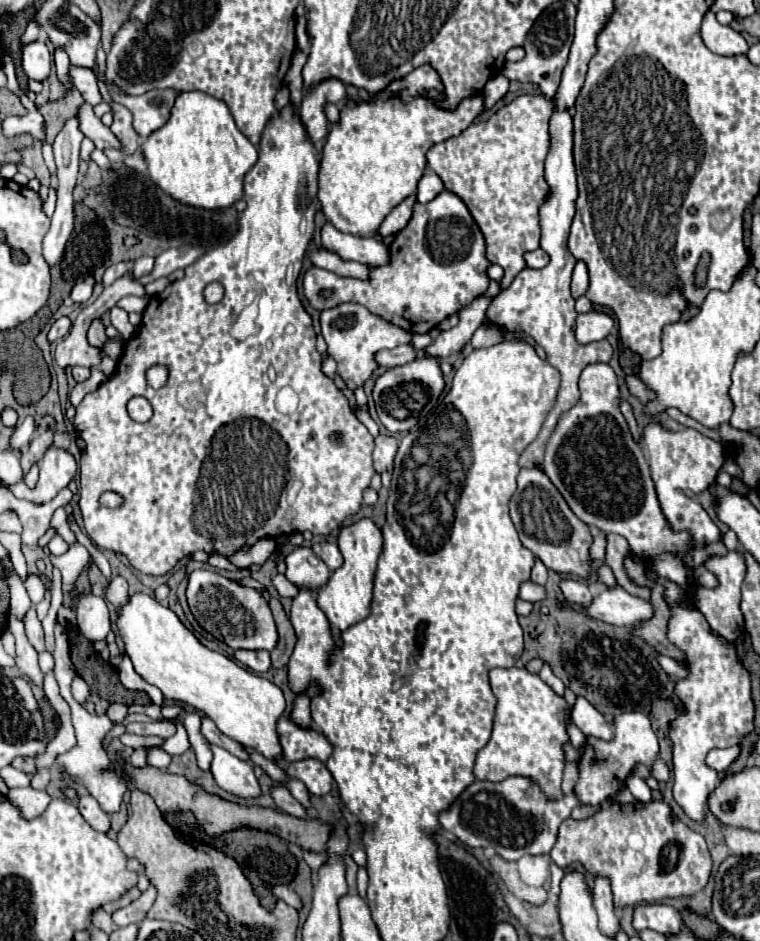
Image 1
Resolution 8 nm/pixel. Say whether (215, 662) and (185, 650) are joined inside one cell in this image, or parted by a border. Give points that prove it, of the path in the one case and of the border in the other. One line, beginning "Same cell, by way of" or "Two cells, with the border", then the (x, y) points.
Same cell, by way of (200, 658)

